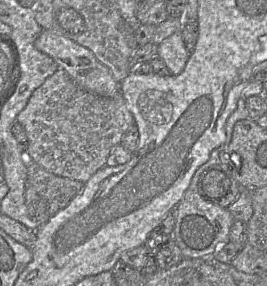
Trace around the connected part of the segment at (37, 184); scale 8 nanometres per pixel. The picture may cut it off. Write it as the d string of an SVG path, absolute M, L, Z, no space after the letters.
M28 162L25 201L29 216L38 227L64 209L80 193L84 183L57 176L35 162Z

